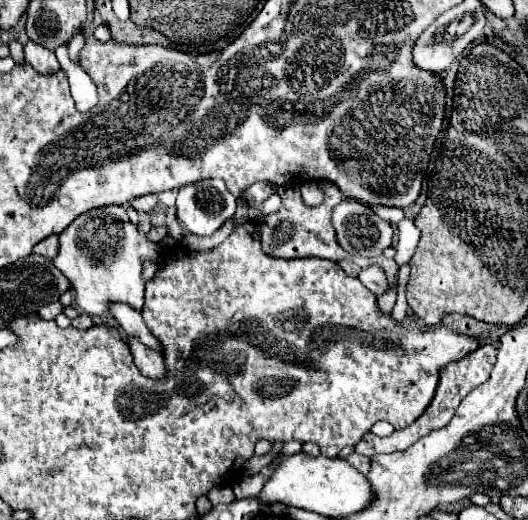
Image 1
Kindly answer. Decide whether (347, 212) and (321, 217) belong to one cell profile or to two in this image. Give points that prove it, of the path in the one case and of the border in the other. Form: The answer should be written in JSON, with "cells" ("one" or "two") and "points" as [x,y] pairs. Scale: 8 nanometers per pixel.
{"cells":"two","points":[[345,200],[334,209],[332,217],[338,243],[340,243],[344,251],[354,256],[378,257]]}

